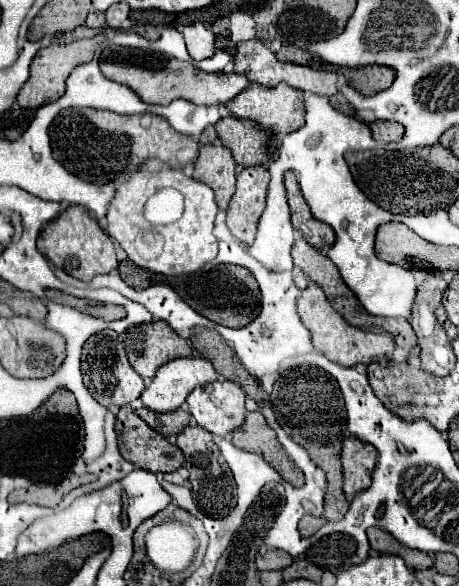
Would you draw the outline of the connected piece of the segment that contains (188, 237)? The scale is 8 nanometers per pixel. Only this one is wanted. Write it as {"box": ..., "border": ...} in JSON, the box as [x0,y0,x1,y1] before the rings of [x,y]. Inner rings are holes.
{"box":[108,170,218,276],"border":[[[136,170],[126,182],[118,186],[116,196],[108,208],[108,234],[126,250],[128,260],[132,260],[136,266],[166,276],[190,276],[196,270],[200,270],[206,262],[214,260],[218,254],[218,242],[212,234],[216,212],[218,206],[214,202],[212,188],[204,186],[204,182],[188,178],[182,170]],[[166,186],[172,186],[184,194],[184,214],[180,222],[174,222],[170,226],[152,226],[144,218],[142,206],[150,194]]]}

